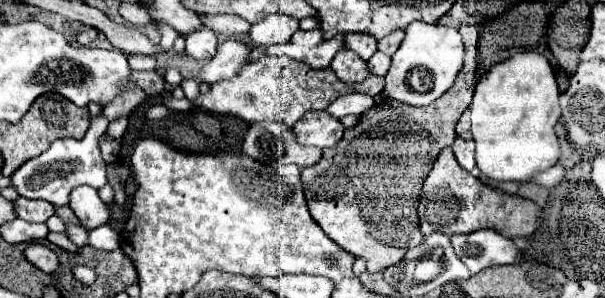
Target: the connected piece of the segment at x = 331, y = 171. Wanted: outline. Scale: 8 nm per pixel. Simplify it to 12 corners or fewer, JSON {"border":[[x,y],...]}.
{"border":[[477,83],[385,99],[301,171],[311,217],[377,273],[423,241],[427,173]]}

